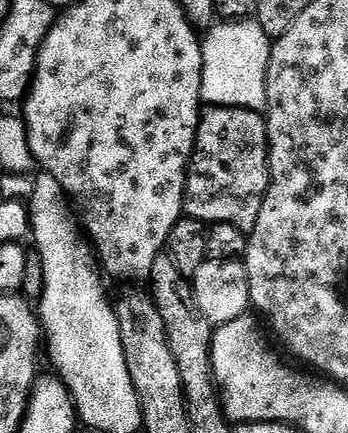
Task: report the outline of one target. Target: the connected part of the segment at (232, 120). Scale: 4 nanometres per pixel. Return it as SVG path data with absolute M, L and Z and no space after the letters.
M208 106L200 115L196 146L192 150L192 158L188 162L188 175L184 181L184 214L189 218L197 218L199 222L211 224L234 224L234 228L250 232L258 220L258 212L262 212L262 200L268 187L268 124L263 113L254 110L243 110L237 106Z

